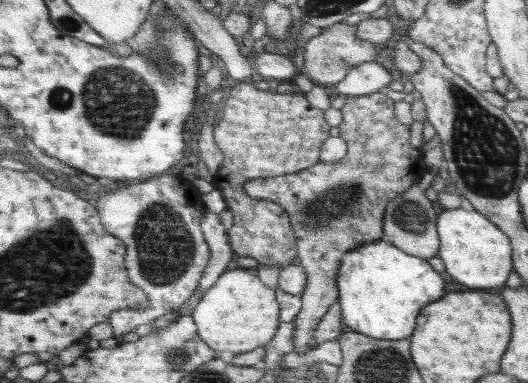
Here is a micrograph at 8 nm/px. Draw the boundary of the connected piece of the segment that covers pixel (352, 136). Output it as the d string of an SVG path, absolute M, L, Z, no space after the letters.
M385 91L374 92L358 97L345 98L346 104L340 109L342 123L338 124L340 138L347 144L347 153L335 163L322 162L309 166L300 172L270 178L259 178L248 182L246 194L252 198L266 198L280 203L292 220L294 234L297 235L300 265L305 267L308 285L301 294L301 309L290 324L294 326L294 343L296 352L310 352L318 346L316 328L329 308L337 302L340 291L337 287L337 276L340 272L344 255L360 244L378 240L382 234L382 216L384 208L390 201L402 197L418 178L408 178L420 166L420 149L410 146L410 128L401 124L394 114L394 102Z

